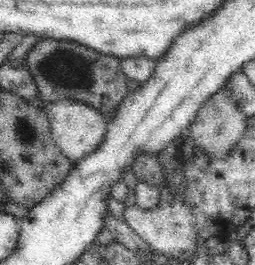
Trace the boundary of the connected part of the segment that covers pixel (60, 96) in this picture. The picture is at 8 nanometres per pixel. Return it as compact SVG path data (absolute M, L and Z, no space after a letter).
M40 39L27 50L22 65L32 77L39 102L81 102L101 112L107 120L114 118L116 110L131 92L127 84L130 79L122 71L121 59L105 55L76 41Z

